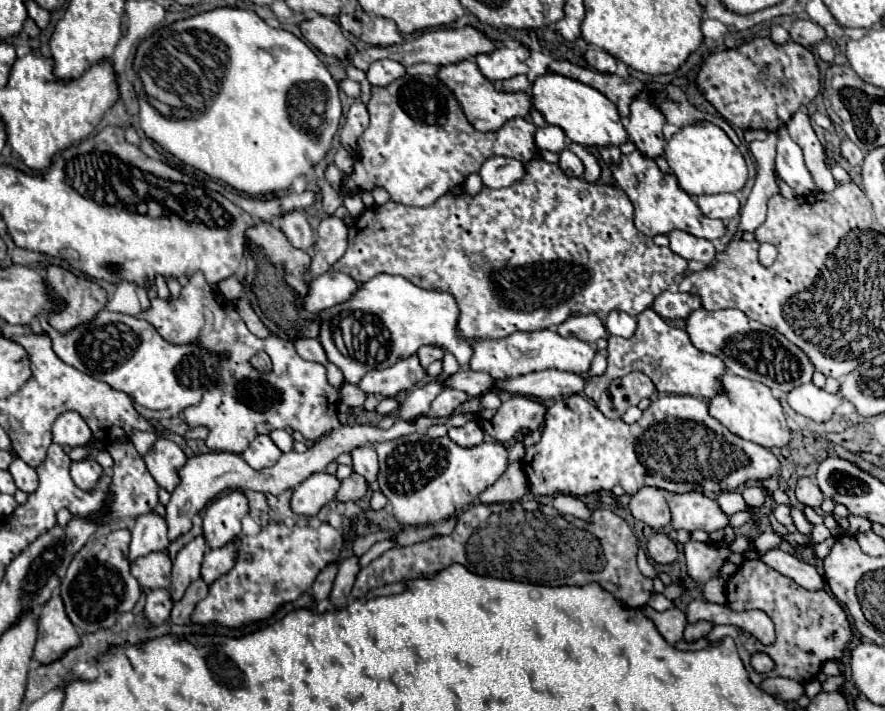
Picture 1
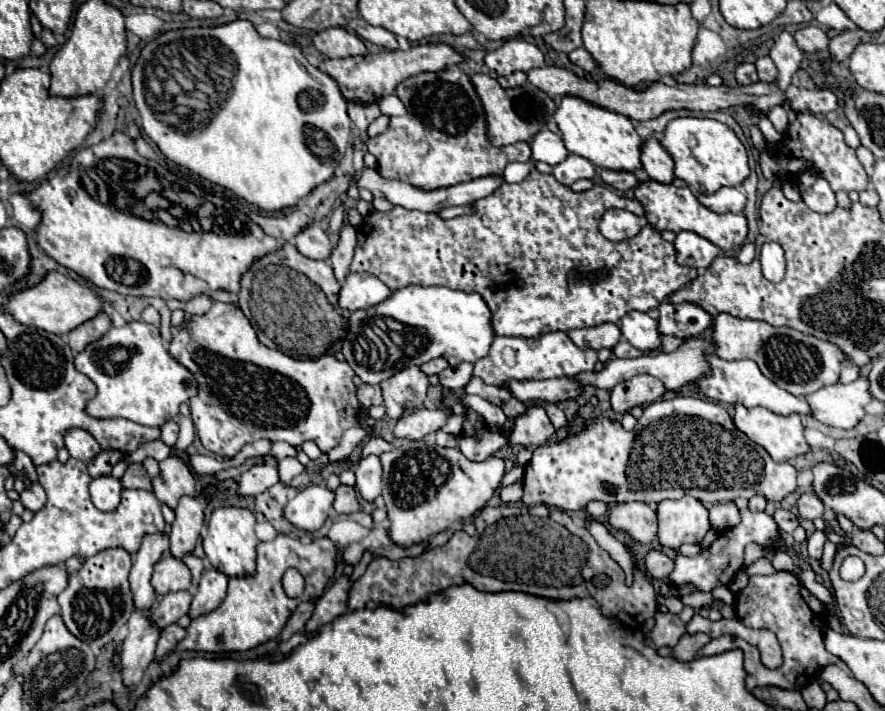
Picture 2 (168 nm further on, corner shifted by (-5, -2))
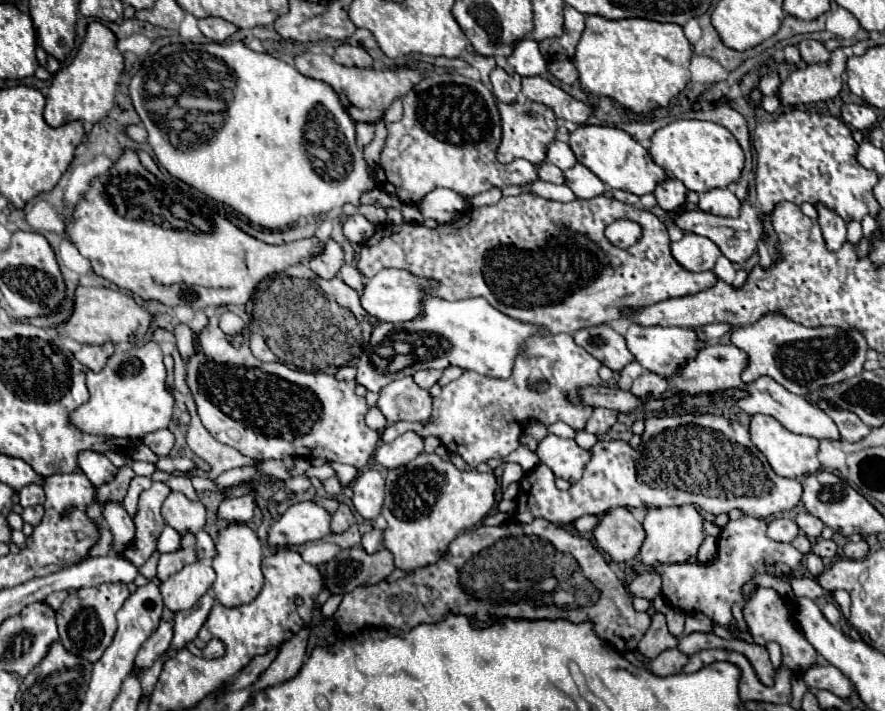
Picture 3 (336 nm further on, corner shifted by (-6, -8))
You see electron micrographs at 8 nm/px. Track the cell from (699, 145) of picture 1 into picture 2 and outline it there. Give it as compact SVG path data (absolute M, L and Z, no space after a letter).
M682 117L672 119L662 137L662 147L672 155L676 165L676 177L686 181L692 189L698 193L712 193L720 187L736 187L740 185L748 175L748 153L742 145L742 141L736 137L736 133L714 119L708 117Z

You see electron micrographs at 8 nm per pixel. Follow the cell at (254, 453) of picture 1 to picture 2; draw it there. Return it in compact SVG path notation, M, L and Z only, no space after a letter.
M266 455L266 463L264 465L256 465L250 471L242 473L242 477L238 479L238 489L236 493L240 497L256 497L260 493L264 493L268 487L276 485L278 479L278 469L276 469L276 459Z

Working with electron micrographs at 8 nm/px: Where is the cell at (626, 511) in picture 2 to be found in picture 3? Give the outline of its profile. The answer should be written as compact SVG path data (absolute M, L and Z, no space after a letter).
M617 507L603 515L595 527L595 539L597 545L613 557L613 561L629 561L641 551L645 529L627 507Z

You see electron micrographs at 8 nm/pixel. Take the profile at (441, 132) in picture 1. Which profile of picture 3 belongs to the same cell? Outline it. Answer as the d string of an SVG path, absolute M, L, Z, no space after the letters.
M433 73L403 97L403 119L387 125L387 141L381 151L375 181L383 191L399 195L407 205L417 205L423 195L435 187L447 187L461 195L465 193L465 197L473 197L481 191L489 191L491 187L535 181L537 171L533 165L529 165L529 161L515 159L509 165L501 165L495 159L499 139L501 123L497 113L497 99L493 97L493 93L481 81L453 73Z

